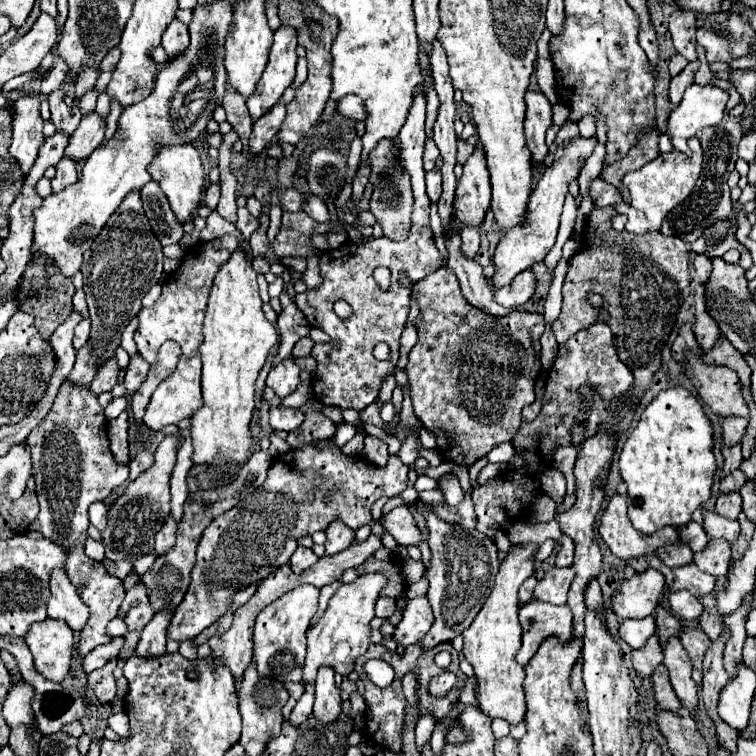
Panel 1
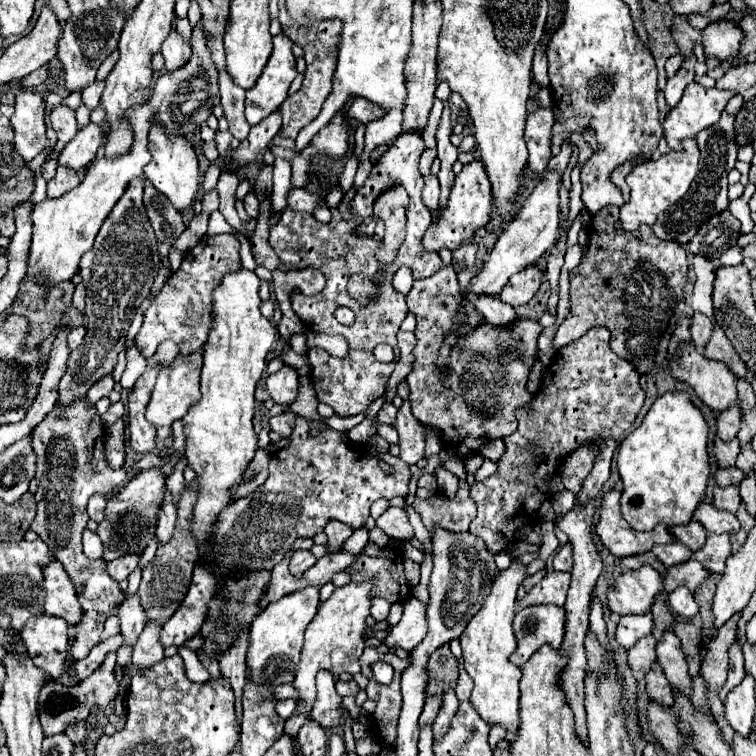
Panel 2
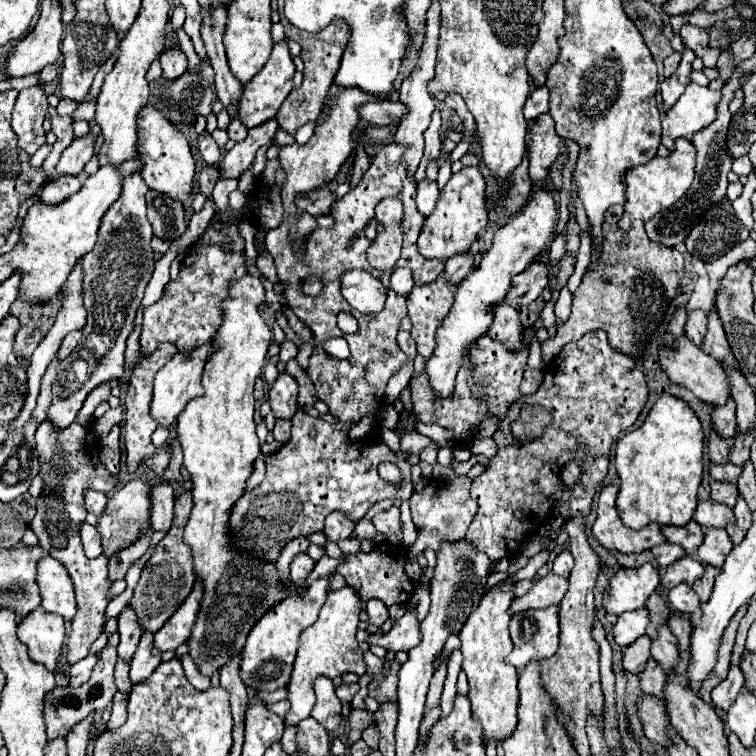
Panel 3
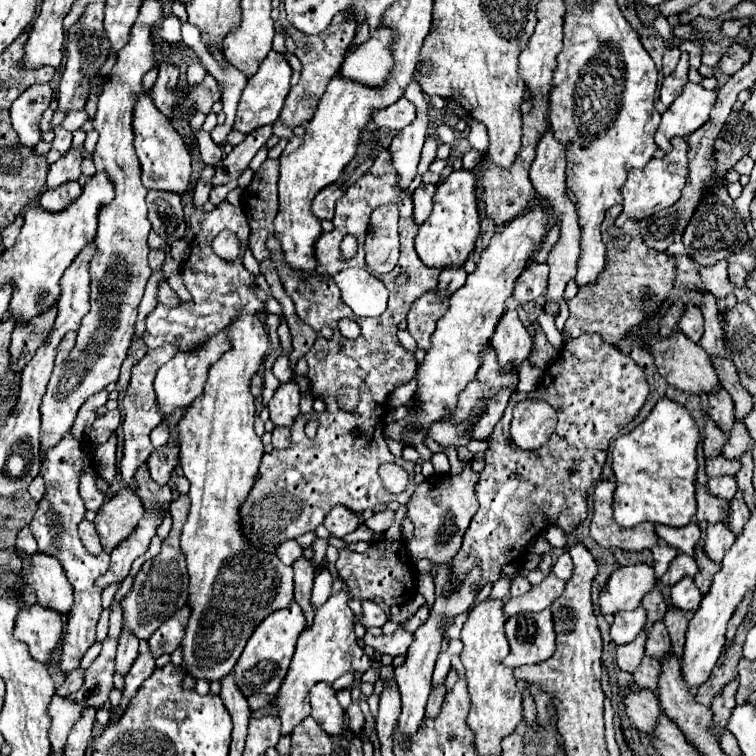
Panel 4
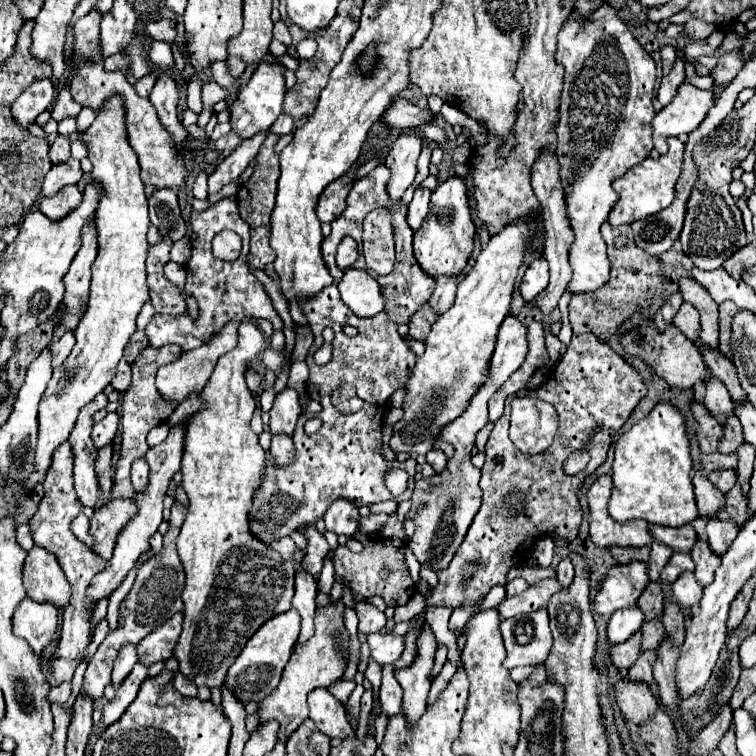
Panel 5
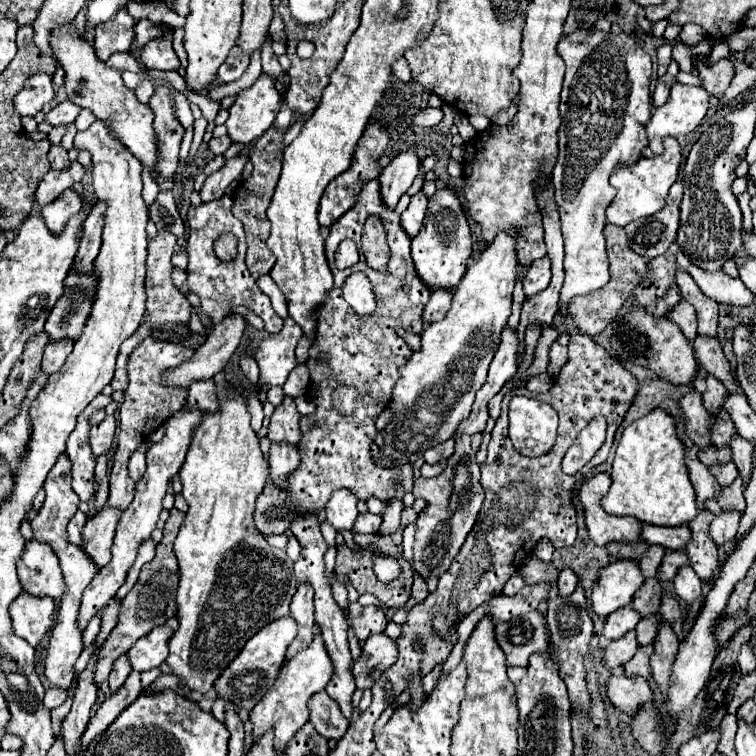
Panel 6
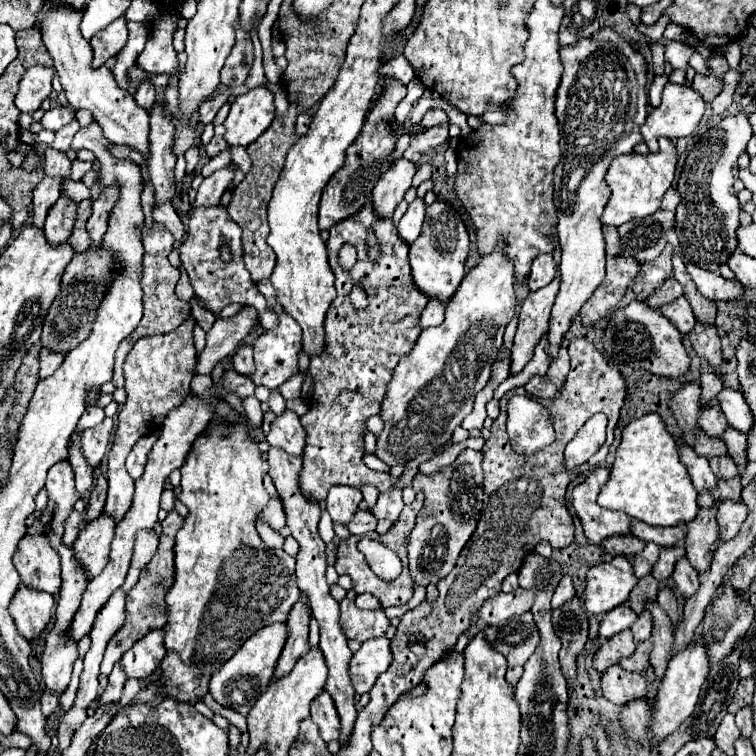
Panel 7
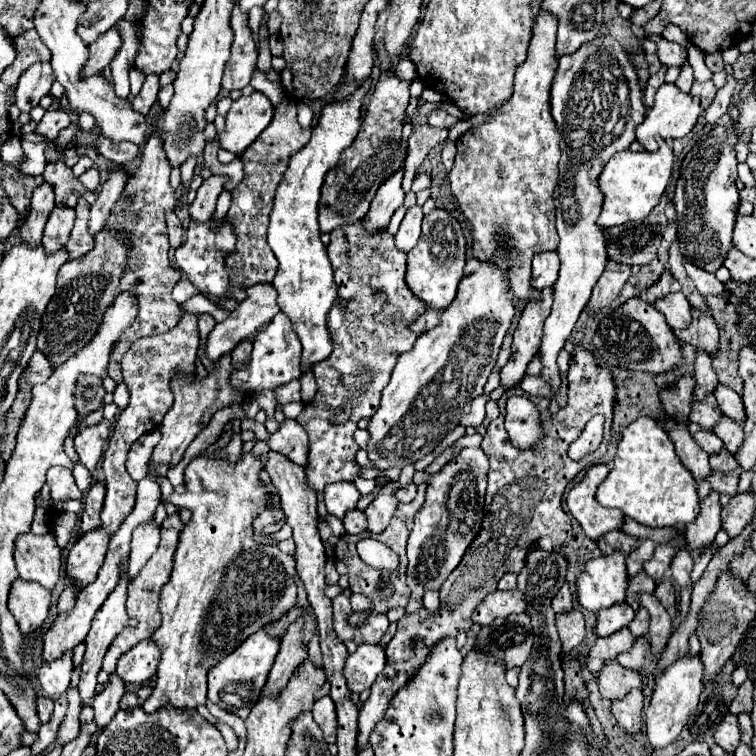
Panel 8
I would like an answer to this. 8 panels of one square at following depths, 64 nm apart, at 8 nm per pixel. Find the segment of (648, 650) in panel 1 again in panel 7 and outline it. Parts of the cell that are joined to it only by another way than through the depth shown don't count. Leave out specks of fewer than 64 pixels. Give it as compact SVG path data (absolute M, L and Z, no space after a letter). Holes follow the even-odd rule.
M618 632L616 636L600 642L598 652L594 654L594 668L598 672L604 672L606 668L610 668L612 664L618 664L622 658L628 658L632 652L636 650L632 632Z

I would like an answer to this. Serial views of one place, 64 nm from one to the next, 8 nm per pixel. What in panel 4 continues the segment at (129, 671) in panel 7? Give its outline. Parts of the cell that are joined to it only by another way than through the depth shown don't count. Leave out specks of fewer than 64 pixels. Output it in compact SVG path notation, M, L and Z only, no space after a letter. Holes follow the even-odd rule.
M188 606L180 608L168 622L164 622L152 634L152 638L148 638L150 654L154 658L158 658L162 654L172 654L180 646L180 642L184 638L184 628L188 624L188 616L190 616L190 608Z

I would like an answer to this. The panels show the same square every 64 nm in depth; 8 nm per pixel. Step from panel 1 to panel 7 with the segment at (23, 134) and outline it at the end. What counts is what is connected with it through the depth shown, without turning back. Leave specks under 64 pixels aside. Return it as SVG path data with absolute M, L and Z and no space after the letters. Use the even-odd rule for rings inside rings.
M44 66L28 68L28 72L24 72L20 80L20 88L16 94L16 108L28 114L38 110L42 100L48 98L52 92L52 76L54 76L54 70L50 68L44 68Z

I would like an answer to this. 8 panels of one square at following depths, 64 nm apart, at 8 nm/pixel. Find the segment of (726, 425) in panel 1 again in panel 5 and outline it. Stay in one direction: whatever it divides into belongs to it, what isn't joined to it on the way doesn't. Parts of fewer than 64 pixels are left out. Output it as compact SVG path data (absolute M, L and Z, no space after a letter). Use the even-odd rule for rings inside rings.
M718 378L708 380L708 390L704 396L704 406L708 412L720 420L720 424L726 422L726 416L732 414L732 398L726 390L726 386Z

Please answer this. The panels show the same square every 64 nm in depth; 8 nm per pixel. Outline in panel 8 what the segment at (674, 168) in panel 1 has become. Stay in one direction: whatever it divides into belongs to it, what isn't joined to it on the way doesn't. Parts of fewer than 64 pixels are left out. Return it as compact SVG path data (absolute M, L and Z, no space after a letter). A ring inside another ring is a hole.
M664 140L658 142L658 152L616 152L608 160L608 164L602 168L600 178L598 178L598 188L604 194L604 204L602 212L598 218L600 228L610 228L610 226L620 226L630 220L644 220L650 210L660 202L670 176L672 176L672 148Z

